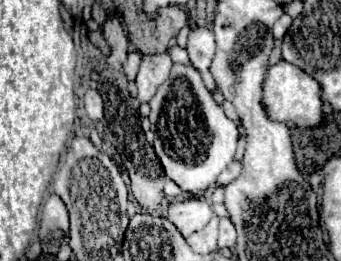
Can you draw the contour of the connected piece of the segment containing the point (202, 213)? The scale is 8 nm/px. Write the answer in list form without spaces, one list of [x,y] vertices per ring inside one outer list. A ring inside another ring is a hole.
[[[192,197],[184,201],[174,201],[168,205],[168,219],[176,225],[176,229],[188,237],[194,231],[202,229],[212,219],[212,207],[206,199]]]

